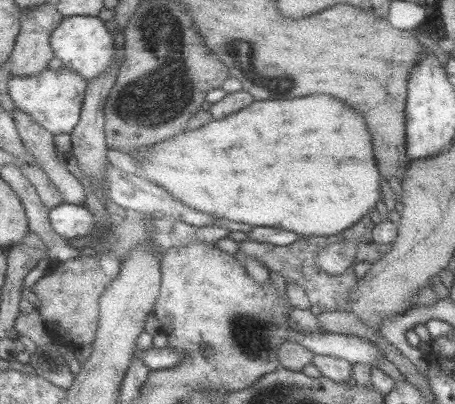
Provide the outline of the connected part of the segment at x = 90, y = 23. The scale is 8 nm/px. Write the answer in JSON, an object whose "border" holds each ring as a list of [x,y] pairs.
{"border":[[[65,17],[52,34],[51,46],[55,49],[55,56],[62,61],[64,67],[81,73],[88,81],[112,70],[116,70],[118,75],[119,59],[122,58],[124,61],[124,52],[115,47],[113,33],[99,17]]]}

